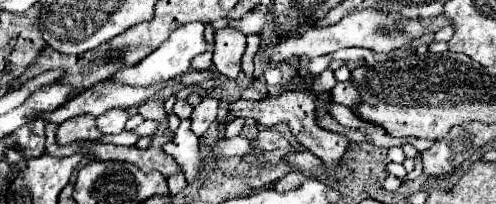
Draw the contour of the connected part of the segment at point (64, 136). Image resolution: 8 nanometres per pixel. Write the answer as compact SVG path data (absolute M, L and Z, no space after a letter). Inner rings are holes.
M90 113L86 115L78 115L72 117L70 121L64 121L58 129L58 143L60 145L68 145L72 141L96 141L100 139L104 133L98 133L98 125L94 125L96 117L90 117Z

